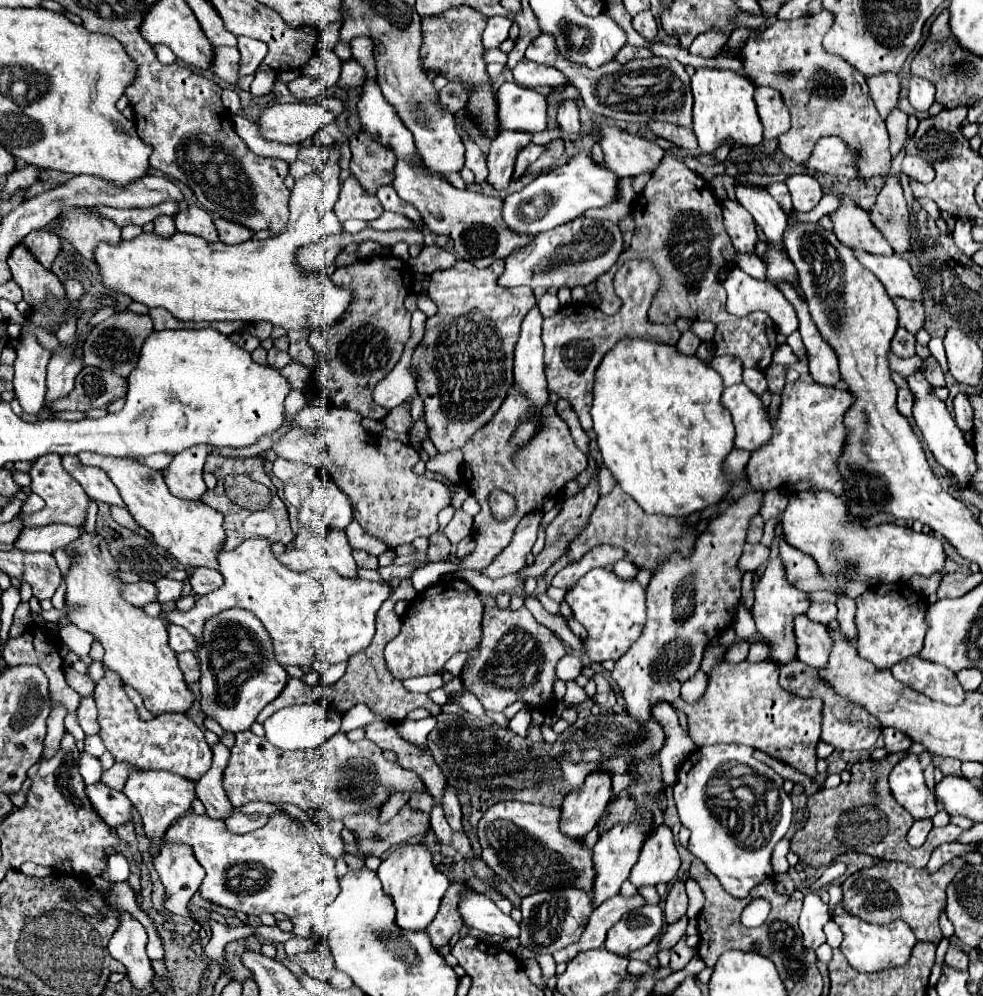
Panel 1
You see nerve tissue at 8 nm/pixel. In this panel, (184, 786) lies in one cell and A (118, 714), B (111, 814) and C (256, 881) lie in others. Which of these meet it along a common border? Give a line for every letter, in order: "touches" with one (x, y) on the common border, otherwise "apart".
A: touches (164, 770)
B: touches (128, 798)
C: touches (166, 829)

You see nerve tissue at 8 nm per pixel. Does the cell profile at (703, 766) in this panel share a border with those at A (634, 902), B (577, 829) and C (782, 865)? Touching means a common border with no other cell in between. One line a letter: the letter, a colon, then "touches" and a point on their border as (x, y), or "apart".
A: apart
B: apart
C: touches (771, 855)

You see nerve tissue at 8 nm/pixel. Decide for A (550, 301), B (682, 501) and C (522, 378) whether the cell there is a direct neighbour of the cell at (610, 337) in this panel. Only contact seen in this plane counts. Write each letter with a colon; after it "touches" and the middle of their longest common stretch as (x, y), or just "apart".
A: touches (553, 313)
B: touches (603, 360)
C: touches (543, 357)

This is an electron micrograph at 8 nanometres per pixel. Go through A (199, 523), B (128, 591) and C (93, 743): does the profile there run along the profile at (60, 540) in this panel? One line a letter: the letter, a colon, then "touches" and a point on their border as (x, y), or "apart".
A: apart
B: apart
C: apart

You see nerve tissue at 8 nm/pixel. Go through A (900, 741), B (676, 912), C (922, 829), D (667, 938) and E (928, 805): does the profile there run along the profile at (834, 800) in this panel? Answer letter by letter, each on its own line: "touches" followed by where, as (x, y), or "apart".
A: touches (897, 752)
B: apart
C: touches (908, 841)
D: apart
E: touches (890, 790)

